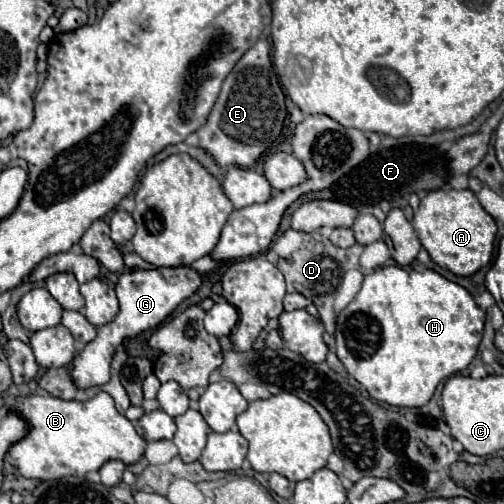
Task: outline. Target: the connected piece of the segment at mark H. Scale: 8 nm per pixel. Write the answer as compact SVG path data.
M384 266L364 278L356 298L338 314L336 354L348 374L354 376L374 400L406 408L424 406L446 376L468 368L482 340L484 318L484 310L474 302L470 292L438 272L430 268Z

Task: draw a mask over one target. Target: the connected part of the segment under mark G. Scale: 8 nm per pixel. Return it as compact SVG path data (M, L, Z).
M158 268L158 270L126 270L118 276L116 282L116 296L120 302L120 312L116 318L104 326L98 328L98 336L94 342L82 346L74 360L70 362L70 376L74 376L74 384L78 388L90 388L90 386L102 386L106 380L110 380L110 362L116 352L116 348L126 340L126 338L136 338L144 330L156 328L162 324L174 310L176 306L192 296L202 284L202 278L196 270L192 268Z

